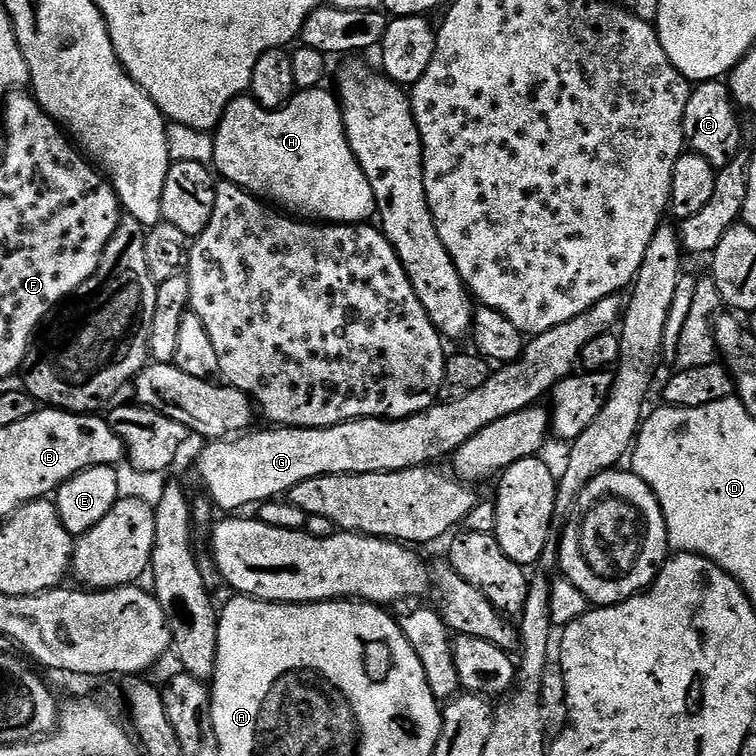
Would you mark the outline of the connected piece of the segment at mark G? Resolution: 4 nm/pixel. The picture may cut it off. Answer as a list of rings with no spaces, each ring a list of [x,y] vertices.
[[[619,295],[602,298],[589,312],[570,318],[570,322],[562,322],[562,326],[554,326],[545,332],[535,333],[525,343],[524,353],[513,364],[497,367],[489,375],[478,390],[470,390],[462,396],[448,398],[448,401],[437,402],[431,408],[422,410],[413,416],[401,420],[373,418],[370,420],[351,420],[329,428],[285,428],[283,426],[264,426],[261,432],[249,430],[235,438],[213,440],[203,445],[200,457],[196,460],[196,476],[209,500],[224,514],[236,514],[239,508],[259,506],[267,501],[283,497],[294,486],[306,482],[306,478],[318,478],[330,474],[374,474],[375,472],[397,472],[407,468],[422,468],[435,465],[435,460],[443,456],[451,457],[467,440],[474,438],[478,430],[486,430],[490,422],[498,422],[498,418],[506,418],[506,414],[514,414],[523,408],[533,407],[544,395],[551,393],[556,384],[573,375],[577,367],[580,351],[586,342],[594,342],[594,338],[609,335],[622,319],[622,300]]]

